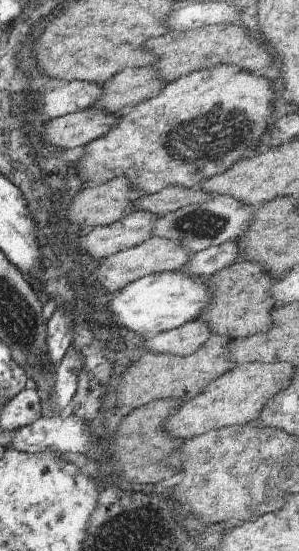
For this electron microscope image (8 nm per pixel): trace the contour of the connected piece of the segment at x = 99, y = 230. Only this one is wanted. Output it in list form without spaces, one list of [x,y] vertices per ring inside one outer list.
[[[139,210],[108,226],[97,226],[81,238],[82,249],[91,254],[92,262],[138,246],[153,237],[158,215]]]

